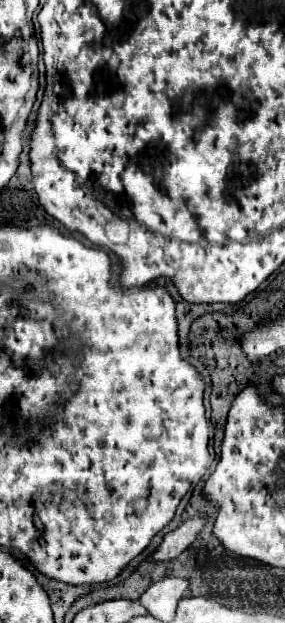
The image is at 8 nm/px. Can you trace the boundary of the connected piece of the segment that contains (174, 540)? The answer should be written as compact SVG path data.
M192 518L192 520L186 520L184 524L180 524L174 532L168 532L162 540L162 544L156 548L156 552L150 556L150 560L158 562L158 560L174 560L182 550L186 550L194 538L198 536L198 532L202 530L204 526L204 520L202 518Z

